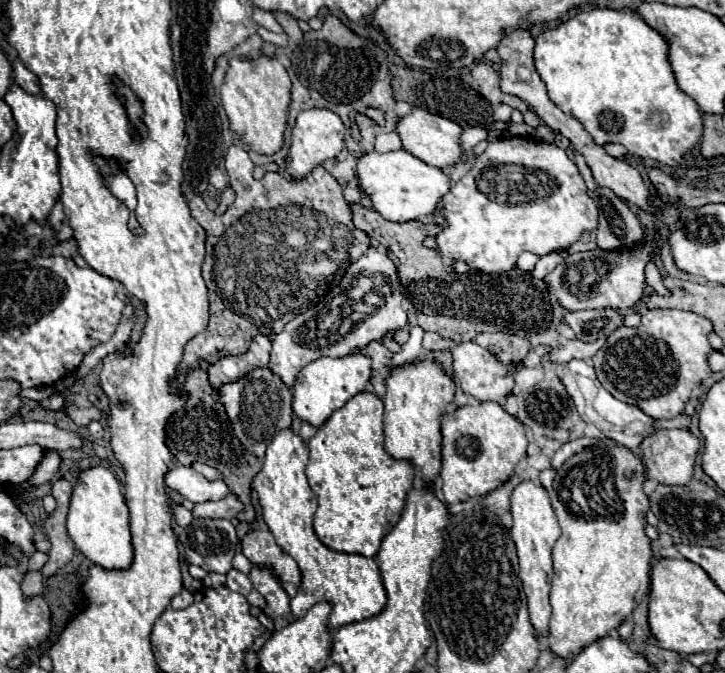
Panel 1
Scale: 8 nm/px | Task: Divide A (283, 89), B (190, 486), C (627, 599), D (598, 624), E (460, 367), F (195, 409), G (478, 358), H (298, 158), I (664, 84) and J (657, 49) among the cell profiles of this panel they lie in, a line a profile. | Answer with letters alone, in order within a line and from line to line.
A
B
C D
E G
F
H
I J

